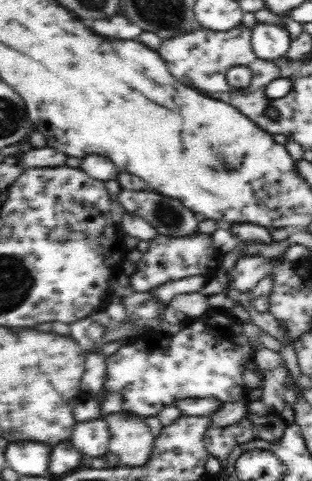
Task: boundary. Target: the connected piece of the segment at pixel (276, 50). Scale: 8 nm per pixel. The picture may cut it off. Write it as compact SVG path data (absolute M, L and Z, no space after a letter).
M256 25L252 31L252 49L254 55L262 61L274 63L286 55L290 49L290 31L276 25Z

